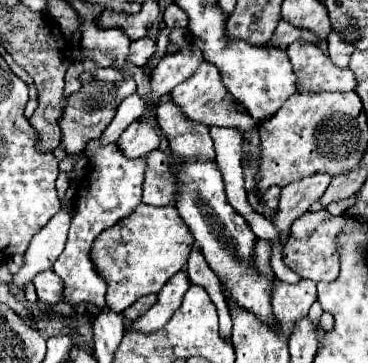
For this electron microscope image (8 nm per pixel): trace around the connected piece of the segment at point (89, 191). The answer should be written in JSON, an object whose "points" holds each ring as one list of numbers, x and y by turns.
{"points":[[99,139,87,145,89,151,89,175,79,183,77,191,77,213,69,229,69,239,63,255,55,261,55,273,65,283,65,299,73,303,95,303,97,307,105,307,105,291,107,283,97,273,95,263,91,259,91,245,101,231,115,225,123,217,131,215,141,203,141,185,145,171,145,157,135,161,127,159,115,143,101,147]]}

